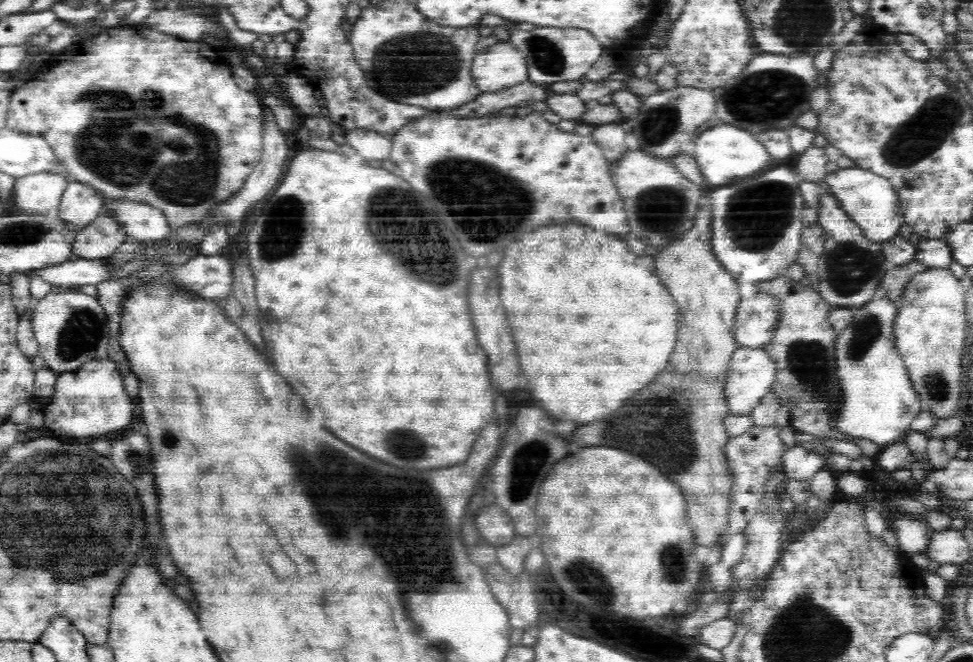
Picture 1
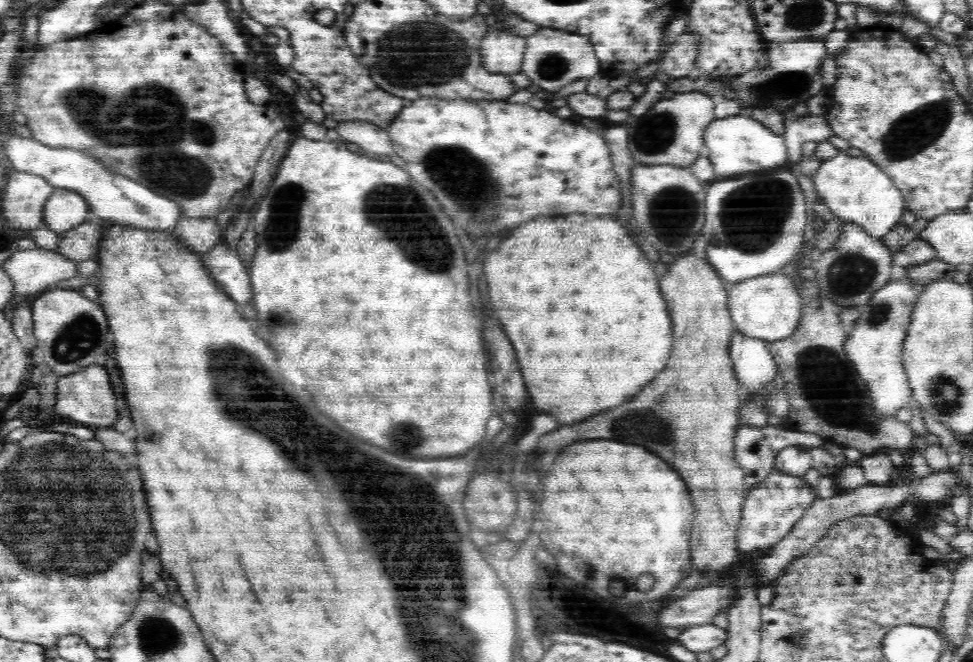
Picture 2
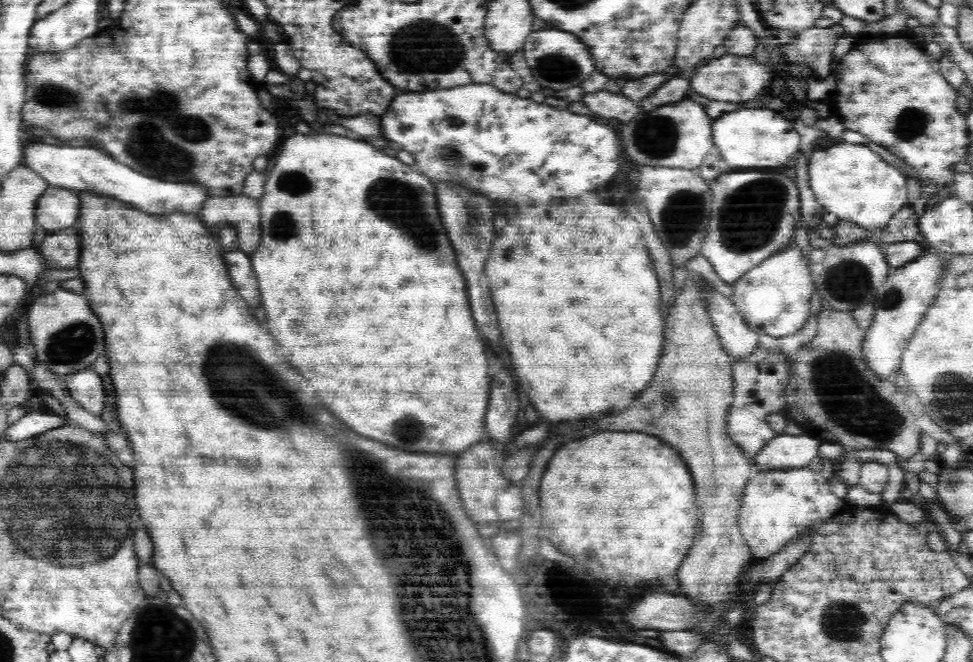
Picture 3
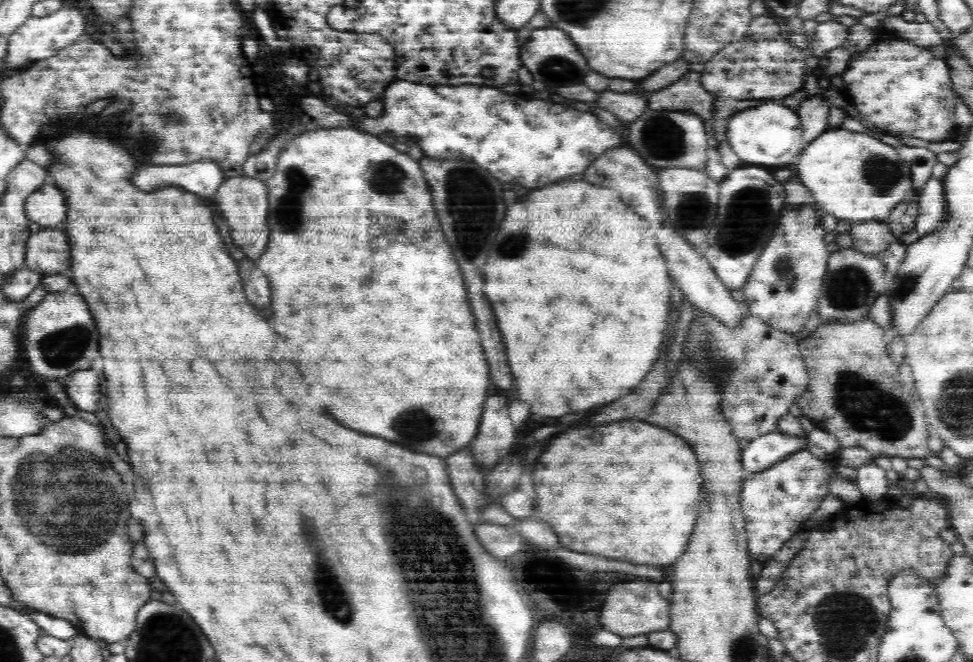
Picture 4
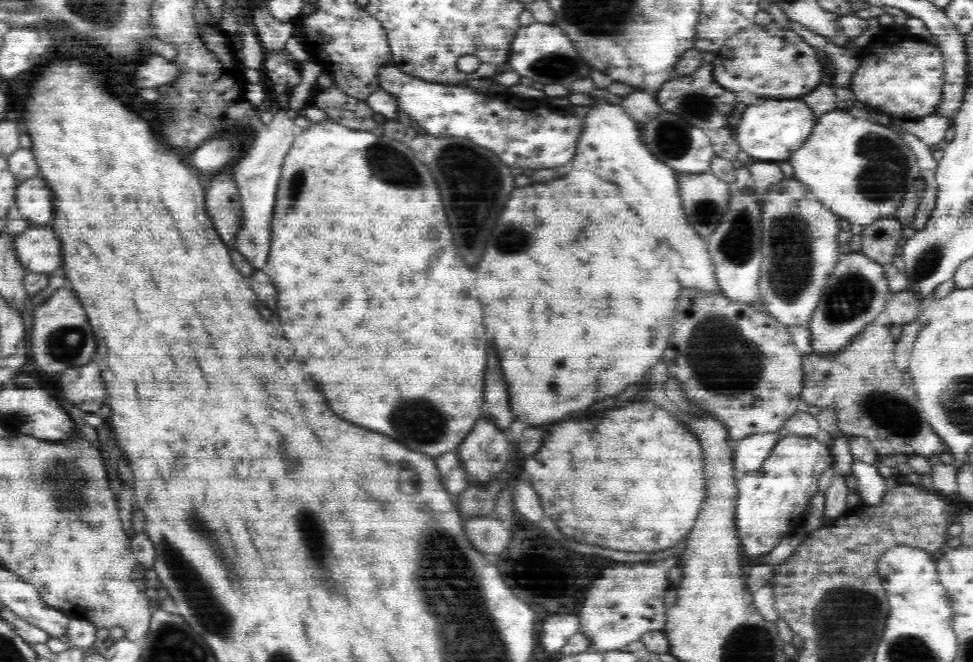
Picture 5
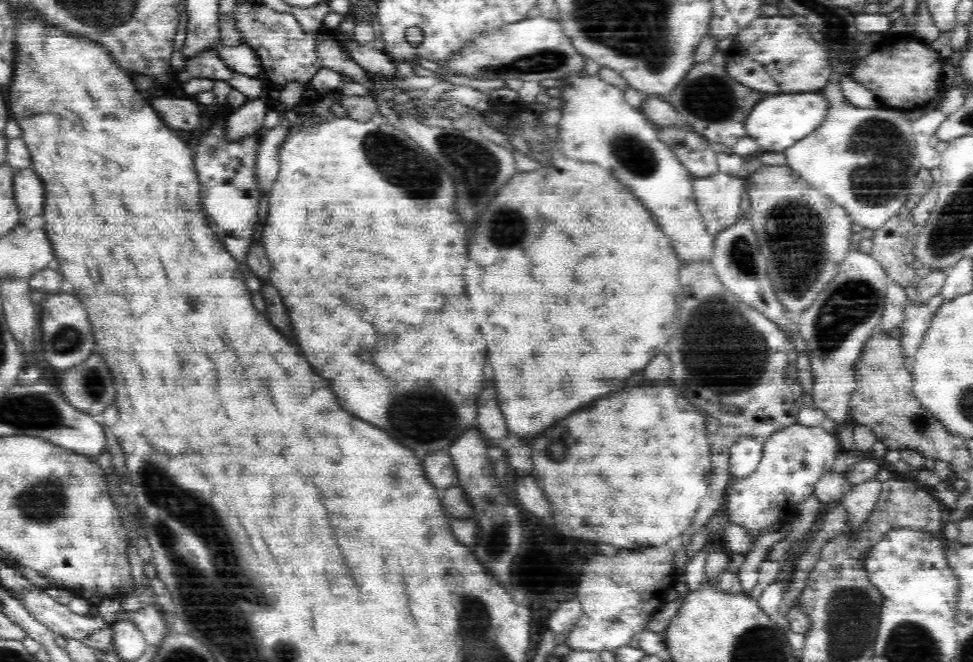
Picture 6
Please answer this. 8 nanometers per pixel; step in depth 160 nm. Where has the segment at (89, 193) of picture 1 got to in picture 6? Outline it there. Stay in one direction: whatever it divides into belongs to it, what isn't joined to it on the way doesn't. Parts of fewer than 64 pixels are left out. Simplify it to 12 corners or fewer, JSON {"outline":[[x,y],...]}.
{"outline":[[31,168],[14,172],[14,196],[24,217],[42,216],[44,186]]}

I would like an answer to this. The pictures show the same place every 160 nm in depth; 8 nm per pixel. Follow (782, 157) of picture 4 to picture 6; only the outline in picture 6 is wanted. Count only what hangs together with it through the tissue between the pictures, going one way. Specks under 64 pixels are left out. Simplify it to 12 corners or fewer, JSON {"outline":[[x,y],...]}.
{"outline":[[822,91],[774,94],[754,105],[748,138],[781,152],[825,121]]}

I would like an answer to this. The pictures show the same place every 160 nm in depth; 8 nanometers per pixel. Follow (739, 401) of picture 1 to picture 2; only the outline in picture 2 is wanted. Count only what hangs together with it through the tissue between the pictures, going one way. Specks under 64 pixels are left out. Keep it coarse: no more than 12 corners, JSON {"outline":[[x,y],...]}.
{"outline":[[738,330],[728,351],[747,395],[780,375],[766,344]]}

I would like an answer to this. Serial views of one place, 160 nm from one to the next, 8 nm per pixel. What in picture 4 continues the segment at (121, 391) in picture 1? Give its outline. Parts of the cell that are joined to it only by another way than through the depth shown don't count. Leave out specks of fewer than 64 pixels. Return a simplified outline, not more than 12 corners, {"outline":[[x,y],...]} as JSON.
{"outline":[[96,368],[74,370],[61,380],[73,405],[96,412]]}

